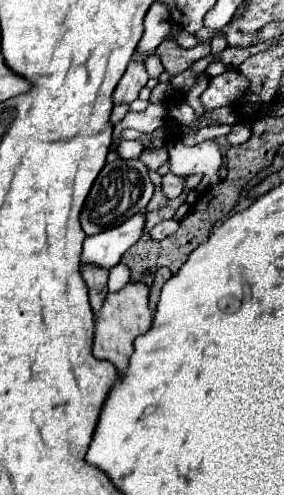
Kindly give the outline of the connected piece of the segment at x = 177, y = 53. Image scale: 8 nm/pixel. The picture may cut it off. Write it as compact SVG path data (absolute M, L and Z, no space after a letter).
M162 42L156 48L156 54L162 58L166 72L170 76L174 76L174 74L180 74L180 72L188 70L196 60L208 56L210 54L210 44L198 44L196 48L186 50L186 48L180 48L176 42Z

